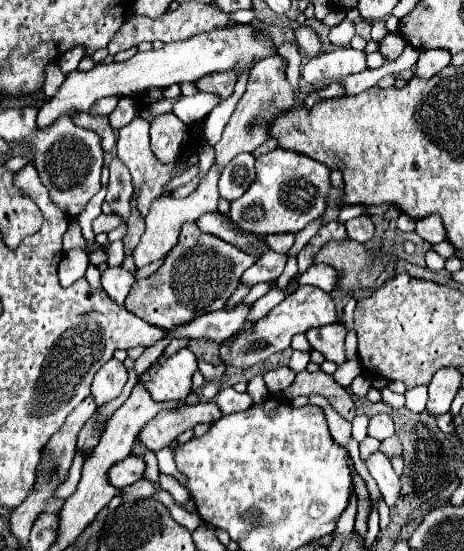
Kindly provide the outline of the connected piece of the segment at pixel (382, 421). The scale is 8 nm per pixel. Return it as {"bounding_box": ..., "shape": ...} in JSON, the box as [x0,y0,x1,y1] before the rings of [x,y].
{"bounding_box":[369,414,395,440],"shape":[[[389,414],[371,416],[371,420],[369,420],[369,436],[377,438],[377,440],[385,440],[385,438],[389,438],[393,434],[395,434],[395,424],[393,424],[393,418]]]}

